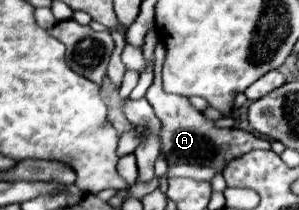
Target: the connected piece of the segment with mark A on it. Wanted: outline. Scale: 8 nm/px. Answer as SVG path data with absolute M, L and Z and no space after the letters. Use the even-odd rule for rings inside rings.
M159 41L156 44L154 50L155 65L154 65L154 82L146 93L146 99L154 112L158 114L158 118L162 120L162 154L168 158L168 162L186 162L186 164L196 164L196 166L212 166L212 168L218 168L222 170L226 166L226 162L250 152L250 150L256 150L256 148L262 148L262 150L268 150L270 148L270 142L264 140L264 138L258 138L250 132L244 132L244 130L220 130L214 126L212 120L208 120L206 116L202 116L202 112L198 112L196 108L190 106L188 98L186 96L178 96L178 94L168 94L164 92L162 88L162 68L166 58L166 46ZM228 146L230 146L230 154L228 154Z

